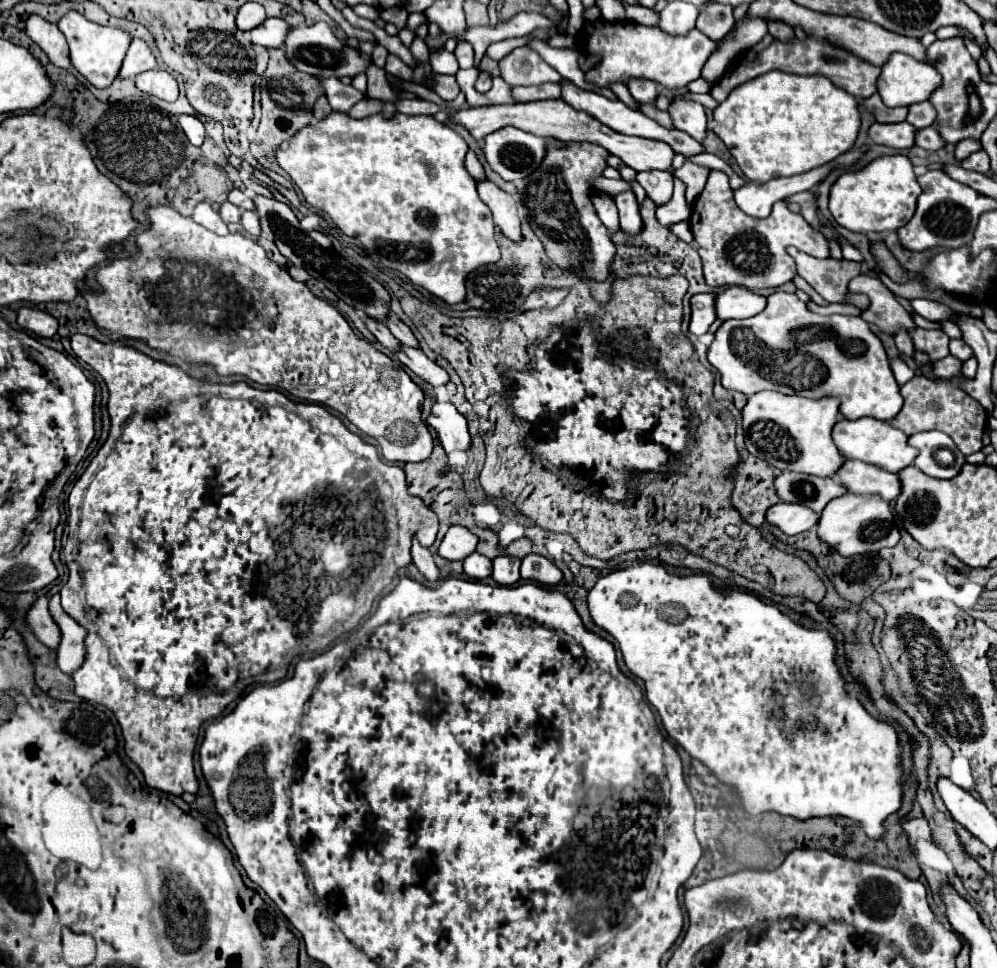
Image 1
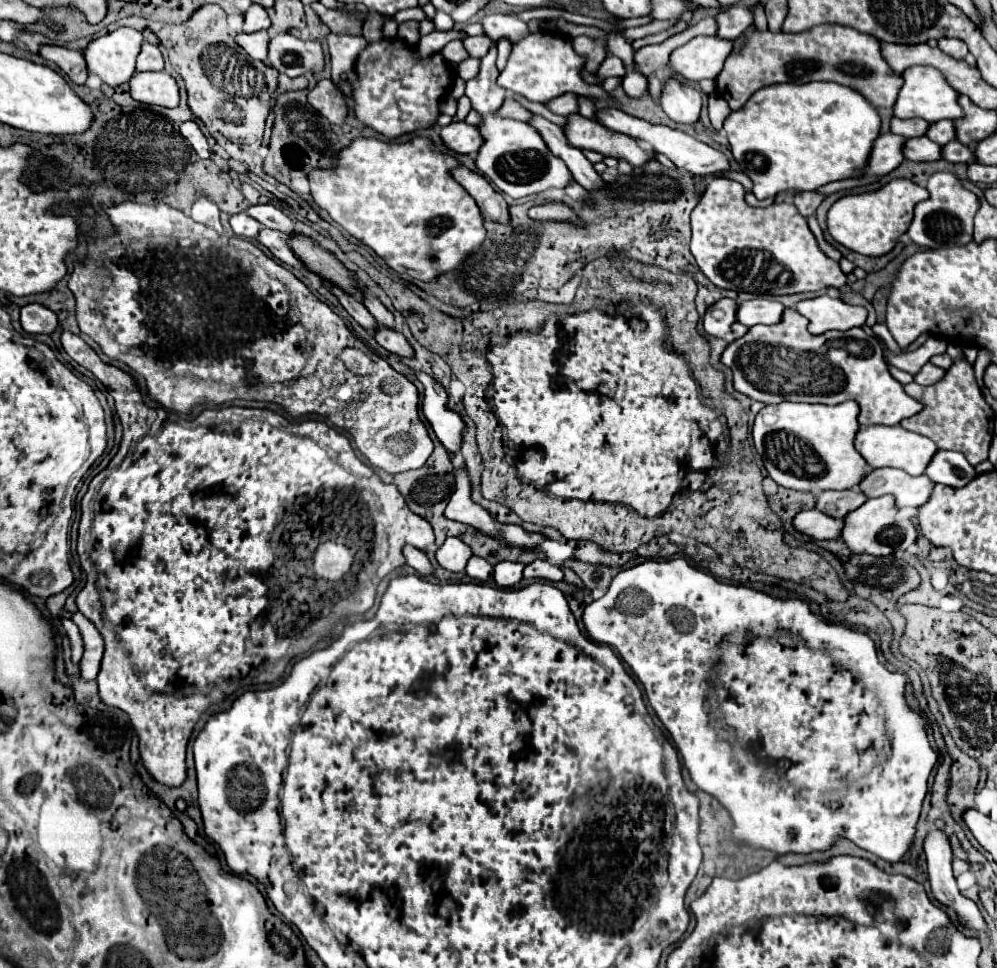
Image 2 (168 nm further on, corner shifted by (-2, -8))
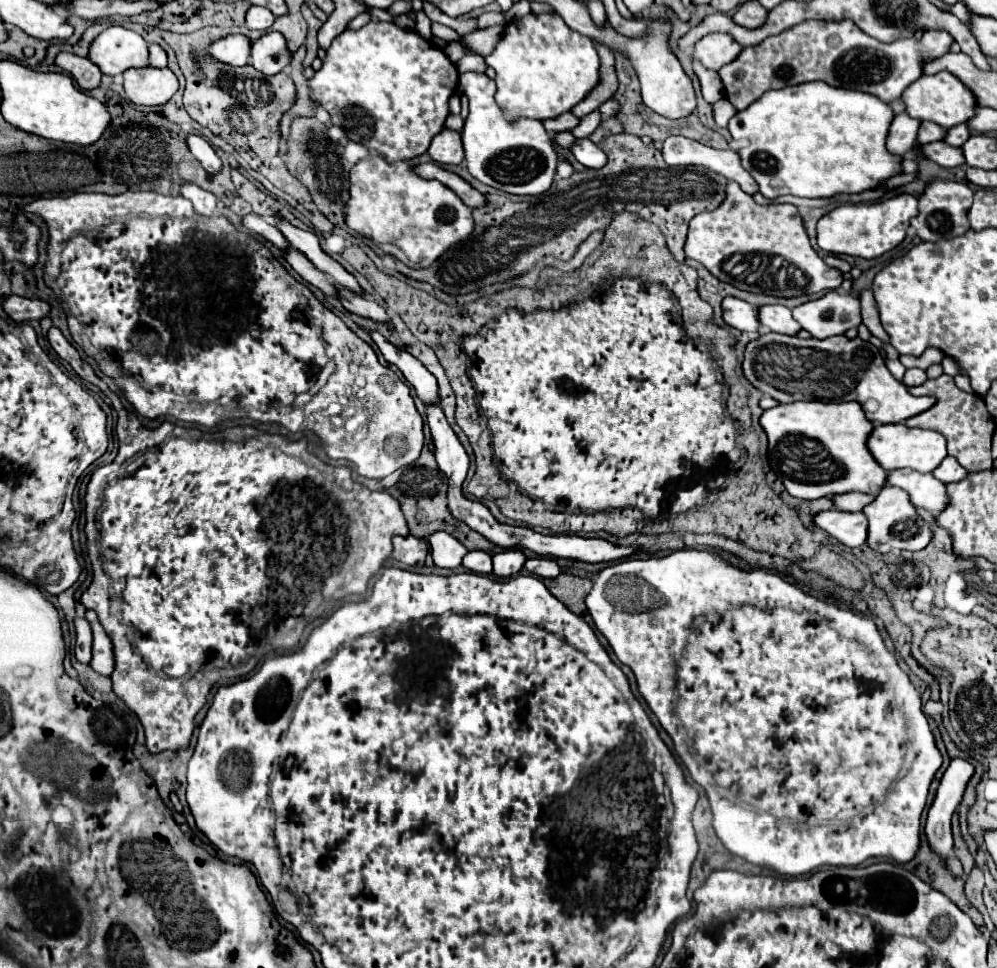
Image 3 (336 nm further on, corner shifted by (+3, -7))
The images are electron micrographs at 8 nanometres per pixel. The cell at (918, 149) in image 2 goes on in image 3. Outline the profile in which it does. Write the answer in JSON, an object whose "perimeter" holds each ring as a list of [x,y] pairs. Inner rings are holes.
{"perimeter":[[[933,141],[933,143],[919,145],[919,151],[923,153],[923,157],[935,161],[941,167],[957,167],[957,165],[965,163],[961,149],[951,147],[947,143],[943,143],[943,141]]]}

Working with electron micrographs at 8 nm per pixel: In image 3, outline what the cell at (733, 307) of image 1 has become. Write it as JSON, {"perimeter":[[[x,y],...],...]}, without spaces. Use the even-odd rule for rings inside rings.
{"perimeter":[[[783,305],[757,307],[757,319],[763,327],[767,327],[769,331],[775,331],[775,333],[795,335],[801,329],[799,323],[795,323],[795,319],[791,317],[791,309],[783,307]]]}

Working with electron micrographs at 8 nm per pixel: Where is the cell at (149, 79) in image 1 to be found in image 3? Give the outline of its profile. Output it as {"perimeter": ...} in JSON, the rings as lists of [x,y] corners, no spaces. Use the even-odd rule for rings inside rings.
{"perimeter":[[[129,69],[125,77],[125,95],[135,105],[165,105],[179,89],[171,69]]]}

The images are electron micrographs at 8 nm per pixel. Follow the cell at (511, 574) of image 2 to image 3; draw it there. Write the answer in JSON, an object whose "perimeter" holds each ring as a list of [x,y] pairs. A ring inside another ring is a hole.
{"perimeter":[[[509,549],[493,555],[493,575],[499,579],[509,579],[517,575],[525,563],[525,555],[521,549]]]}

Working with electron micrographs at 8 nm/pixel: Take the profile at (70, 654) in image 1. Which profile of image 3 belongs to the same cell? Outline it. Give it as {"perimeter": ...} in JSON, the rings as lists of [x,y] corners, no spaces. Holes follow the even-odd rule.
{"perimeter":[[[89,609],[85,611],[85,619],[89,621],[93,629],[93,657],[89,665],[99,673],[99,675],[111,675],[113,667],[113,651],[111,651],[111,639],[103,631],[103,627],[97,623],[97,615]]]}

